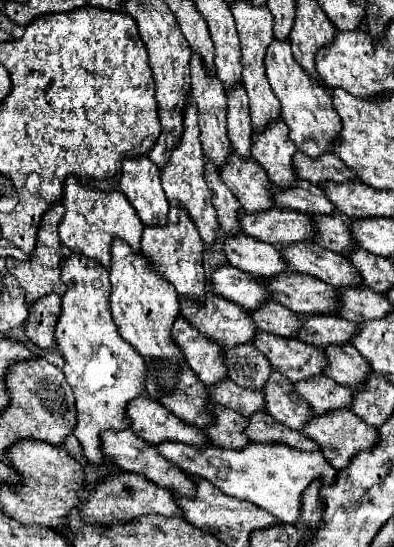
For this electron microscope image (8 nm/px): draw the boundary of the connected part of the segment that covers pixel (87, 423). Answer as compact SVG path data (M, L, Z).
M76 251L64 257L60 269L66 293L62 295L62 311L56 325L56 349L64 357L64 375L76 397L78 423L74 435L88 461L100 465L104 463L100 433L106 429L122 431L130 427L130 421L126 419L126 405L142 395L144 357L136 351L136 347L122 339L110 315L108 269L96 259L84 257Z

